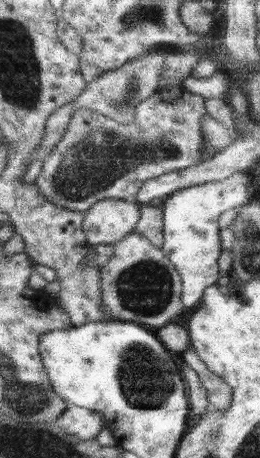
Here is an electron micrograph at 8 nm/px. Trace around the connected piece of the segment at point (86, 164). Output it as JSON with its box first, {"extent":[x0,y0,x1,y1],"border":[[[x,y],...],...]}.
{"extent":[34,81,207,213],"border":[[[183,81],[175,85],[165,85],[137,104],[135,118],[129,124],[119,123],[97,111],[80,107],[73,110],[67,130],[44,159],[41,173],[34,183],[46,196],[47,201],[63,209],[83,213],[103,199],[134,200],[146,181],[199,162],[203,149],[207,147],[201,130],[201,119],[205,113],[205,98],[184,89]]]}

